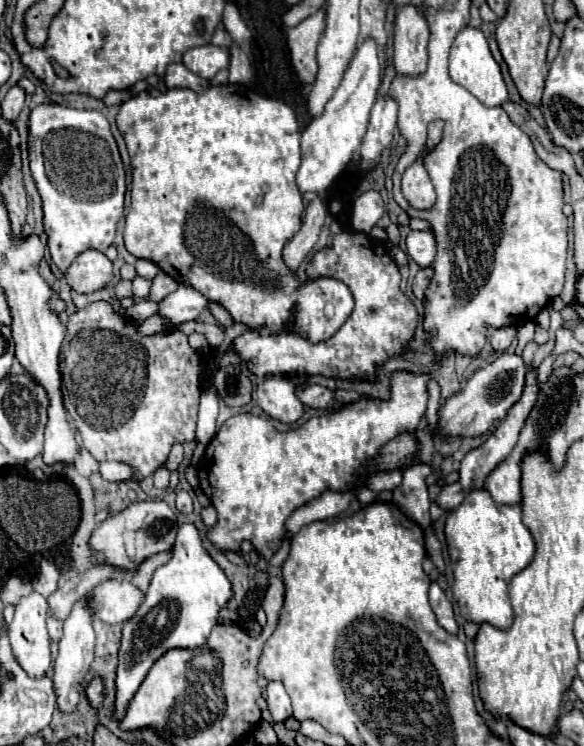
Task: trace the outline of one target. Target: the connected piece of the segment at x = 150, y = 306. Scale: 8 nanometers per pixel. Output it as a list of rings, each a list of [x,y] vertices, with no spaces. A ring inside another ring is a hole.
[[[142,299],[142,301],[134,303],[130,309],[126,309],[126,319],[140,325],[144,319],[152,317],[156,313],[156,309],[158,309],[158,303],[150,301],[150,299]]]

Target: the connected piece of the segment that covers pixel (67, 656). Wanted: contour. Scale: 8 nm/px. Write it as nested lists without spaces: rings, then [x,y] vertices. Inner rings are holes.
[[[88,597],[80,599],[70,617],[64,621],[64,635],[60,639],[60,651],[54,661],[54,693],[58,697],[56,707],[62,713],[72,713],[80,701],[82,689],[84,689],[84,677],[90,671],[90,663],[94,661],[94,629],[92,629],[92,611],[88,607]]]

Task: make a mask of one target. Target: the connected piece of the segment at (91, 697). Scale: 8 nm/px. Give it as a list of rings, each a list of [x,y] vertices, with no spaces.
[[[94,679],[94,681],[86,687],[88,701],[90,701],[94,707],[100,707],[100,703],[102,703],[102,693],[104,693],[104,689],[102,689],[102,681],[100,681],[100,679]]]

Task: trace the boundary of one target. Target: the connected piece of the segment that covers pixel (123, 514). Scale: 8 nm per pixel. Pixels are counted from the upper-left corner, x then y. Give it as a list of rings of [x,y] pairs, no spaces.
[[[136,501],[122,509],[120,513],[102,521],[94,529],[88,545],[94,553],[102,553],[102,563],[114,565],[114,569],[122,569],[122,573],[128,573],[136,571],[138,565],[150,555],[172,549],[176,531],[178,531],[176,515],[164,501]]]

